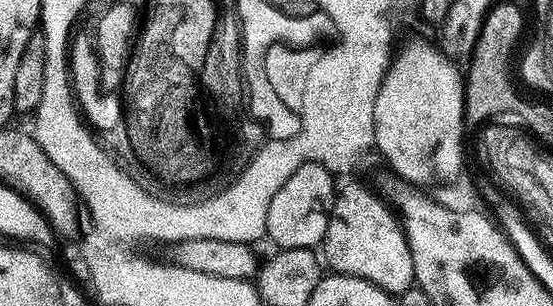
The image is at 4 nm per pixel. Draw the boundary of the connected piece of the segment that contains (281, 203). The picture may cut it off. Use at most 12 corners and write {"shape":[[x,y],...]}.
{"shape":[[305,162],[268,204],[265,237],[283,250],[317,247],[335,175]]}

